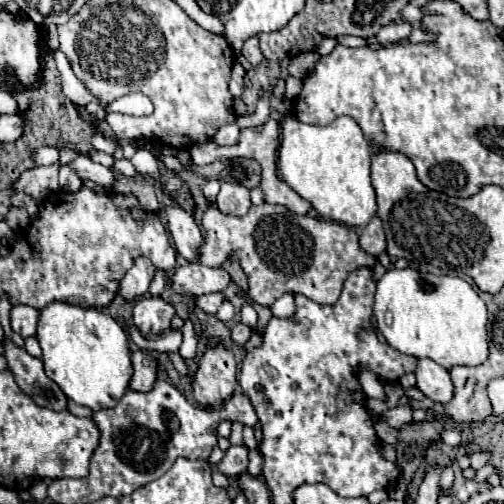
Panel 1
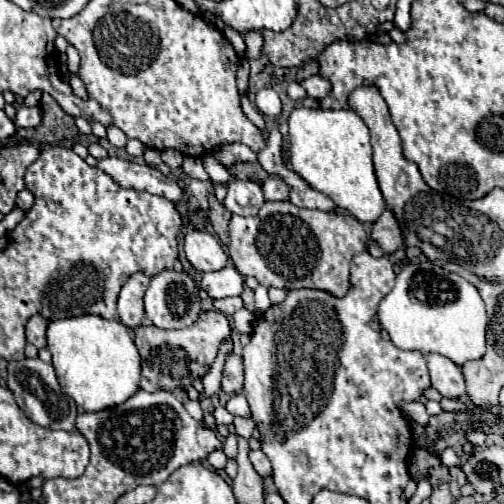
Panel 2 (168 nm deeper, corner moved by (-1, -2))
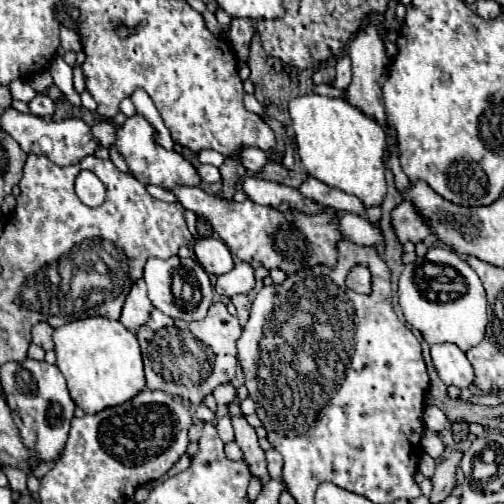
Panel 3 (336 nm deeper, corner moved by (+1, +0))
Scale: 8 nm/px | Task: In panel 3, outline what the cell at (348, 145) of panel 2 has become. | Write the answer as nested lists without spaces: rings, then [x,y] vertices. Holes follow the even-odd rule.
[[[303,95],[289,103],[297,153],[307,173],[329,187],[341,189],[361,199],[365,207],[379,207],[385,197],[385,131],[347,101],[323,95]]]

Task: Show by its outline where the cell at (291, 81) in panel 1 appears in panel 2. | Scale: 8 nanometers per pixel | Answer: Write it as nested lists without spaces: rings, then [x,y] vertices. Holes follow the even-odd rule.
[[[319,75],[311,76],[300,82],[306,90],[308,97],[322,99],[331,91],[331,83],[326,78]]]

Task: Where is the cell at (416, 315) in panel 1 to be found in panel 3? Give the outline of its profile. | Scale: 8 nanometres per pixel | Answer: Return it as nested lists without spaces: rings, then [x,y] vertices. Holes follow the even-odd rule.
[[[447,247],[429,249],[423,259],[417,259],[411,265],[405,265],[399,277],[399,307],[405,315],[405,321],[417,329],[429,345],[437,343],[453,343],[461,351],[469,351],[471,347],[479,345],[485,337],[487,327],[487,299],[485,289],[477,273],[457,257],[455,251]],[[445,271],[455,271],[449,277]]]

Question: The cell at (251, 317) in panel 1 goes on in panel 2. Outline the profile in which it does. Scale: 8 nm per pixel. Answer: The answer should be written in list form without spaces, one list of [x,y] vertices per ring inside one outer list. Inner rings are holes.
[[[259,285],[257,289],[255,289],[255,315],[261,315],[261,313],[265,313],[267,309],[271,307],[271,301],[269,301],[269,297],[267,297],[267,287],[263,285]]]

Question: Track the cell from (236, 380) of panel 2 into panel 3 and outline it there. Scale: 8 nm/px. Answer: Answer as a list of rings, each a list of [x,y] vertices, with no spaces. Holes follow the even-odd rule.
[[[223,383],[213,391],[219,405],[229,405],[235,399],[235,387],[231,383]]]

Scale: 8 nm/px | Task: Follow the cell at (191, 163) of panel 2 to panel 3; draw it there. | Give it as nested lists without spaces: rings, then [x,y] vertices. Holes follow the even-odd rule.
[[[199,165],[197,167],[197,173],[199,173],[201,181],[205,181],[205,183],[219,183],[221,181],[219,169],[213,167],[213,165]]]

